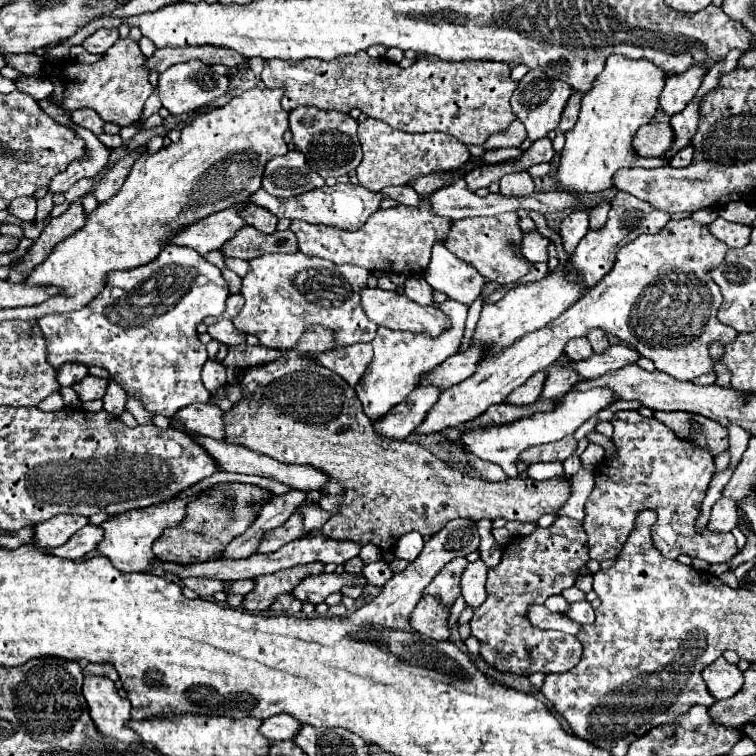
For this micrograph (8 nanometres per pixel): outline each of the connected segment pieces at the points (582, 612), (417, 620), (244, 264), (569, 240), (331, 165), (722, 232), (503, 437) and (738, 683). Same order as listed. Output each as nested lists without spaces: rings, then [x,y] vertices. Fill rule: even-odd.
[[[588,601],[572,603],[572,605],[570,605],[570,611],[566,613],[566,617],[572,619],[572,621],[576,621],[576,623],[582,623],[582,625],[586,625],[586,623],[594,623],[594,619],[596,619],[594,609],[590,607]]]
[[[424,595],[410,615],[410,627],[436,641],[446,641],[450,637],[448,615],[450,613],[440,607],[440,599],[434,595]]]
[[[226,259],[228,263],[228,269],[232,269],[234,273],[238,273],[240,277],[244,277],[248,271],[250,271],[250,263],[248,261],[242,261],[242,259]]]
[[[588,209],[570,211],[560,223],[560,237],[568,255],[574,255],[576,245],[588,233]]]
[[[298,107],[290,111],[290,131],[294,135],[294,145],[306,155],[308,165],[324,179],[348,175],[360,165],[362,149],[356,137],[356,129],[358,121],[352,119],[348,113],[324,111],[318,107]]]
[[[716,219],[710,223],[710,231],[716,239],[724,241],[728,247],[744,247],[750,243],[750,233],[752,227],[740,225],[740,223],[730,223],[726,219]]]
[[[594,387],[588,391],[570,391],[570,393],[566,393],[566,397],[562,397],[560,401],[554,403],[552,411],[536,413],[536,415],[530,415],[524,419],[516,419],[512,423],[466,429],[460,435],[460,439],[452,441],[452,443],[456,443],[456,447],[460,447],[462,451],[470,451],[472,455],[476,455],[484,461],[494,461],[496,465],[500,465],[504,469],[504,473],[508,477],[516,477],[516,461],[524,449],[532,447],[532,445],[558,441],[564,435],[572,435],[584,421],[588,421],[590,417],[594,417],[602,409],[610,407],[614,401],[616,401],[614,391],[606,389],[606,387]]]
[[[720,657],[712,665],[708,665],[702,671],[702,677],[706,681],[708,691],[716,699],[728,699],[728,697],[736,695],[744,683],[742,671],[736,665],[728,663],[724,657]]]

